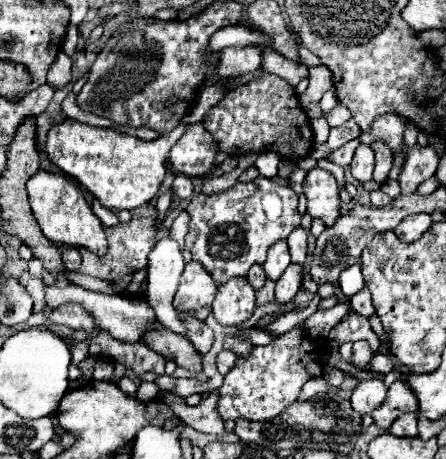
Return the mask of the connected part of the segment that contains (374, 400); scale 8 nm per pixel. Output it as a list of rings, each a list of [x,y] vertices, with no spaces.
[[[370,379],[360,383],[354,389],[350,403],[352,403],[352,409],[356,409],[356,413],[366,415],[366,413],[372,413],[376,407],[380,407],[384,397],[386,397],[384,383],[380,379]]]

